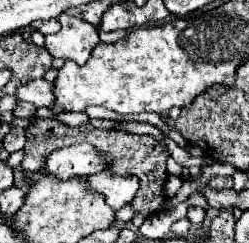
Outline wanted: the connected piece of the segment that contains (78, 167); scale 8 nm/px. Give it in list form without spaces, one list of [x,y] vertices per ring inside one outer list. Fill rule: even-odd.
[[[85,142],[53,152],[43,168],[45,174],[55,176],[59,180],[71,180],[77,176],[87,178],[93,172],[101,172],[101,170],[105,170],[105,164],[97,160],[97,150]]]

